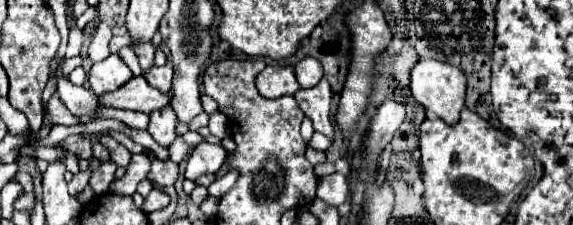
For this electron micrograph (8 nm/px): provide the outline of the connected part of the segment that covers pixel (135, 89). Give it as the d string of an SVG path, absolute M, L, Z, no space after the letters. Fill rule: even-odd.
M135 76L125 86L117 88L115 92L103 94L101 104L149 114L149 112L153 112L157 108L167 106L169 98L173 98L173 90L161 94L157 88L149 86L143 76Z

